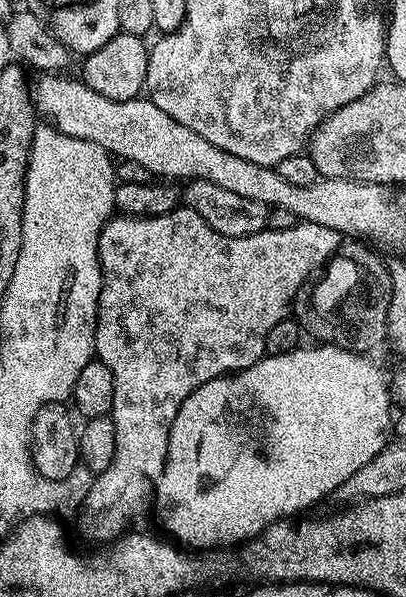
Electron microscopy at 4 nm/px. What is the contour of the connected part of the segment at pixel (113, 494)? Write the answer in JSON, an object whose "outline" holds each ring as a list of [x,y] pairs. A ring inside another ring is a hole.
{"outline":[[[178,206],[173,209],[172,212],[163,214],[162,216],[122,216],[120,214],[114,215],[112,218],[106,220],[105,225],[101,227],[101,233],[99,234],[99,242],[97,243],[97,257],[101,263],[101,293],[99,294],[99,306],[97,307],[97,329],[95,330],[95,356],[96,359],[102,360],[107,366],[107,370],[111,370],[113,375],[113,381],[115,382],[115,398],[113,399],[113,410],[111,413],[111,419],[113,422],[113,429],[115,430],[115,454],[113,455],[113,461],[107,466],[105,472],[96,473],[95,479],[90,483],[89,493],[85,499],[83,507],[80,509],[79,516],[81,515],[81,532],[89,540],[98,540],[101,546],[108,545],[114,540],[120,540],[122,536],[127,532],[134,531],[138,527],[137,524],[145,515],[150,515],[151,509],[155,504],[155,497],[159,491],[159,485],[161,484],[161,475],[165,473],[165,459],[169,453],[169,435],[171,434],[171,426],[175,422],[175,414],[179,414],[179,410],[183,406],[183,402],[187,402],[187,398],[195,390],[199,390],[199,386],[203,386],[207,382],[211,382],[215,378],[224,376],[226,374],[236,374],[242,372],[245,368],[250,368],[255,362],[259,362],[261,357],[265,355],[265,339],[267,334],[273,327],[278,325],[279,322],[283,322],[290,315],[293,307],[293,300],[296,298],[297,291],[307,284],[309,280],[308,276],[313,271],[324,269],[325,265],[330,260],[334,259],[338,255],[339,249],[337,247],[343,243],[343,237],[340,232],[329,229],[327,226],[319,226],[318,224],[307,224],[299,222],[295,226],[290,228],[269,228],[268,230],[262,230],[251,234],[250,236],[224,236],[219,234],[215,230],[211,230],[211,226],[207,226],[207,222],[203,222],[203,218],[199,218],[199,214],[195,210],[184,206]]]}

